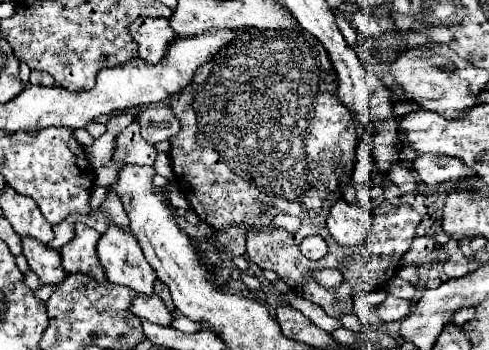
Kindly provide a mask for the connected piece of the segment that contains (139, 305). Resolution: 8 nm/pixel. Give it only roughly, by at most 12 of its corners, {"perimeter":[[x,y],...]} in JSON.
{"perimeter":[[157,293],[137,295],[131,313],[171,325],[173,313]]}

